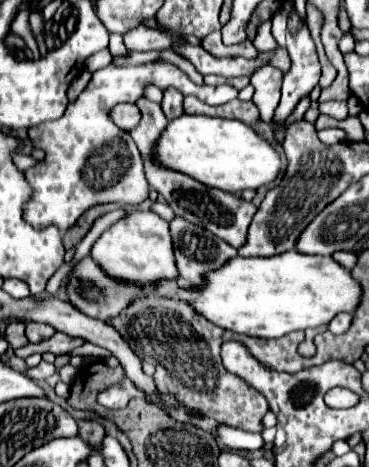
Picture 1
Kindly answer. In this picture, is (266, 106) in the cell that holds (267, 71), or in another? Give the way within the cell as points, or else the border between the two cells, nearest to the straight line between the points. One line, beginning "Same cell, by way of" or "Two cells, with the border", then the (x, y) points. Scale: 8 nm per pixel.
Same cell, by way of (261, 86)

